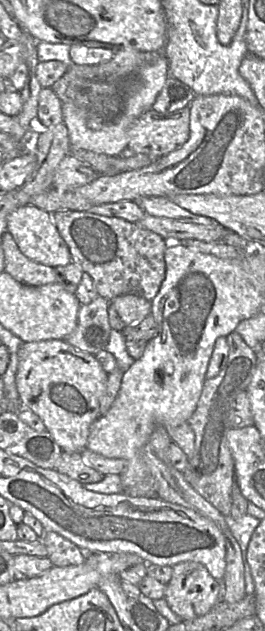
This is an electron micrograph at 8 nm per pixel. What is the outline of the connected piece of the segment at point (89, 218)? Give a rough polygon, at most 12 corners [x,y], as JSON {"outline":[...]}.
{"outline":[[89,211],[52,217],[72,262],[110,301],[150,302],[170,241]]}

